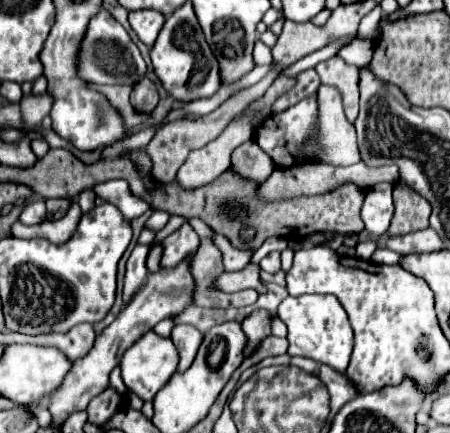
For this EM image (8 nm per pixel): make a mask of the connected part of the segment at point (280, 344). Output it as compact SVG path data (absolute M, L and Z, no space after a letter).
M266 337L262 343L260 343L260 349L254 349L254 357L250 359L264 359L268 355L284 355L288 349L288 341L286 339L280 339L280 337Z

